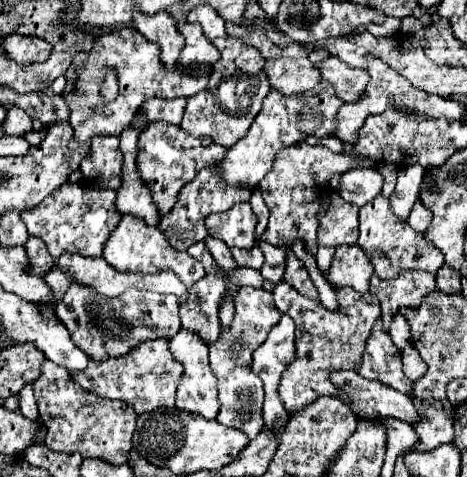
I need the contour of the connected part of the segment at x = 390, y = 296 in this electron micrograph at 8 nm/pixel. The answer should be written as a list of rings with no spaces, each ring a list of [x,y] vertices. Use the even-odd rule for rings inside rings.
[[[402,271],[400,281],[384,281],[378,275],[370,279],[370,293],[380,299],[381,319],[390,327],[392,315],[401,307],[418,307],[436,287],[436,277],[428,271]]]

